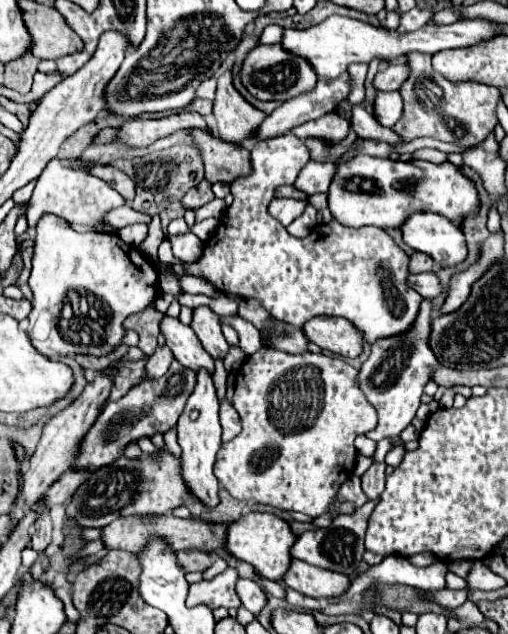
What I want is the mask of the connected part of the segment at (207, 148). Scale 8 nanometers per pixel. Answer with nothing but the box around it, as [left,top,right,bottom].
[191,129,251,185]

